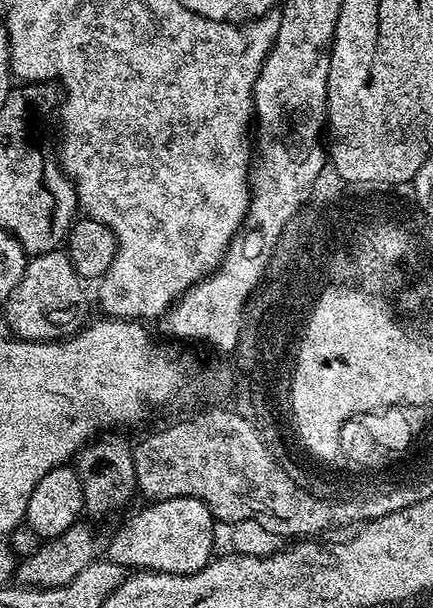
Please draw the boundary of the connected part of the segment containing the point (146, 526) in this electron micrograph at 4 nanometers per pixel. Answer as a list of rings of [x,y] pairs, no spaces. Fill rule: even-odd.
[[[178,497],[177,499],[165,499],[164,501],[153,501],[144,504],[144,509],[139,509],[119,530],[114,534],[110,534],[107,543],[107,552],[105,554],[106,560],[124,565],[128,571],[150,571],[153,573],[176,573],[177,575],[185,575],[186,573],[196,573],[207,566],[207,562],[212,560],[215,553],[215,544],[213,543],[213,531],[217,524],[214,515],[209,511],[209,507],[205,507],[205,503],[196,497]]]

